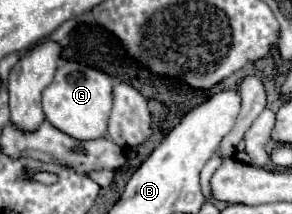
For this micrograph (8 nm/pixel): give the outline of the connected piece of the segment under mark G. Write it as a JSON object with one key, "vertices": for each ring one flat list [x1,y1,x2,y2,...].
{"vertices":[[61,62,53,82,43,90,43,110,47,122,75,140,95,140,107,134,107,122,113,106,113,80,95,68]]}

